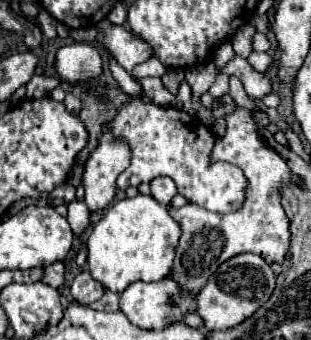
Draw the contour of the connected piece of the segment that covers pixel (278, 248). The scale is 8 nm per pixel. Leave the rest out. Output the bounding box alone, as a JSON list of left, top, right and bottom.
[170,108,292,294]

